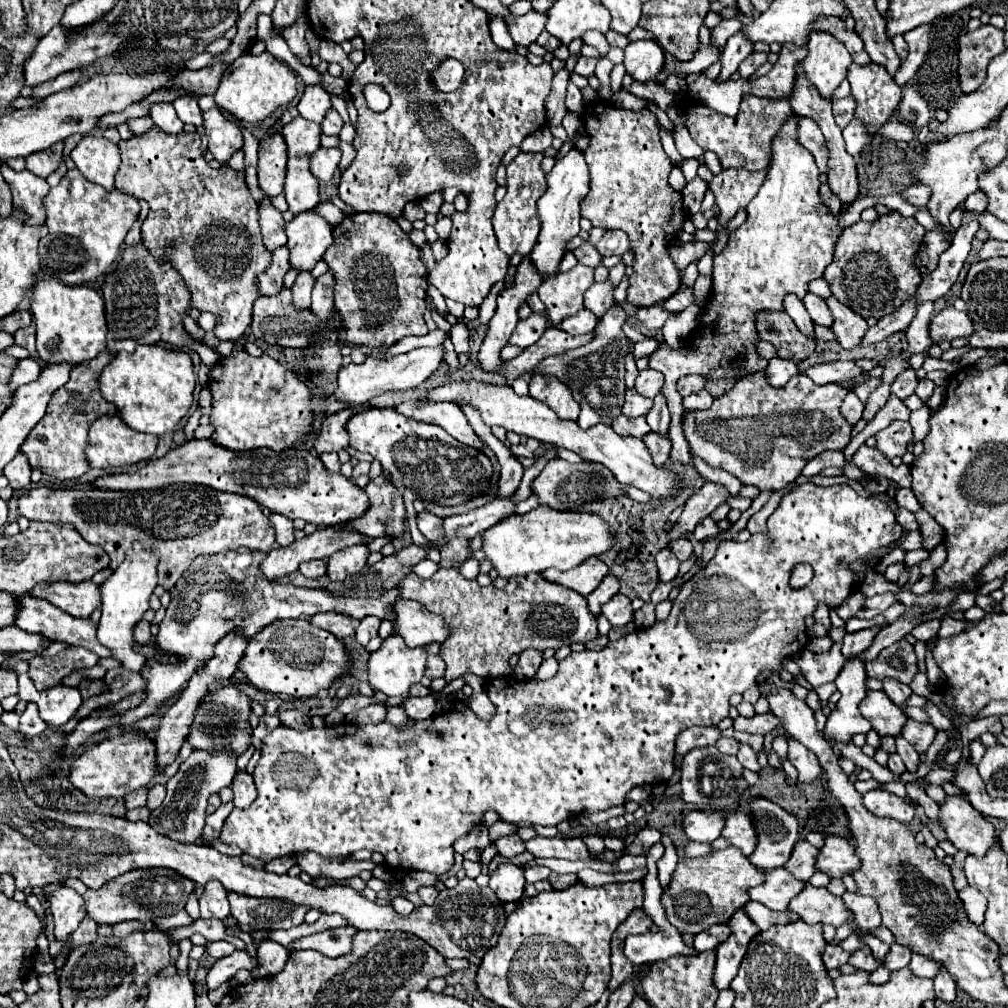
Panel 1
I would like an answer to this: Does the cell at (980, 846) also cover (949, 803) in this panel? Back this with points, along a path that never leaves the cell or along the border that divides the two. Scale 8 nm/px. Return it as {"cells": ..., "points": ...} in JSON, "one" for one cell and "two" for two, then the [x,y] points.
{"cells":"one","points":[[970,822]]}

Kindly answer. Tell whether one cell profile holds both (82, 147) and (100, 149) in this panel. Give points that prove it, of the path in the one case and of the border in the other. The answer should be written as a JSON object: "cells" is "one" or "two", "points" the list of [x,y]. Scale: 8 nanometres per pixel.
{"cells":"one","points":[[83,144],[93,146]]}

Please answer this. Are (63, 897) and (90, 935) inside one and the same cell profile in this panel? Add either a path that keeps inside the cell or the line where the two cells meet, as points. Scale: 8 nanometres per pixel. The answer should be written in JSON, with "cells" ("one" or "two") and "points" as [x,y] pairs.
{"cells":"two","points":[[71,949],[72,933],[74,933],[74,931],[78,929],[80,923],[84,920],[84,917],[87,916]]}

